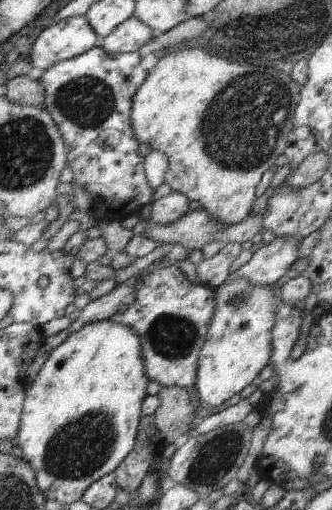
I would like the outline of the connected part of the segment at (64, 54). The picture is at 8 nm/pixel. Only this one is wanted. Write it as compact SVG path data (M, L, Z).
M71 16L60 22L55 21L40 33L32 45L29 59L31 59L32 67L48 70L56 63L73 59L99 45L99 38L85 16Z

